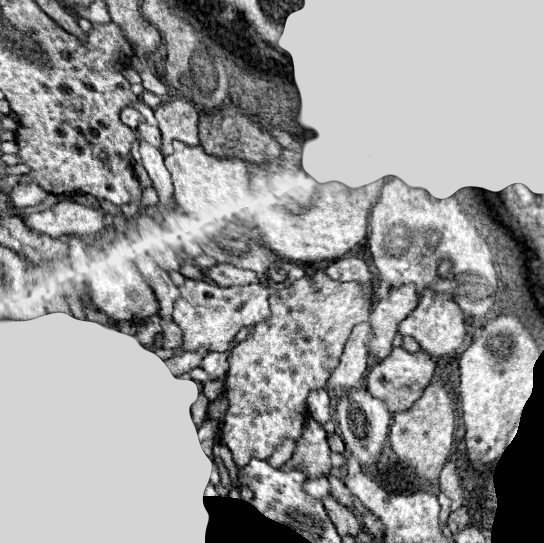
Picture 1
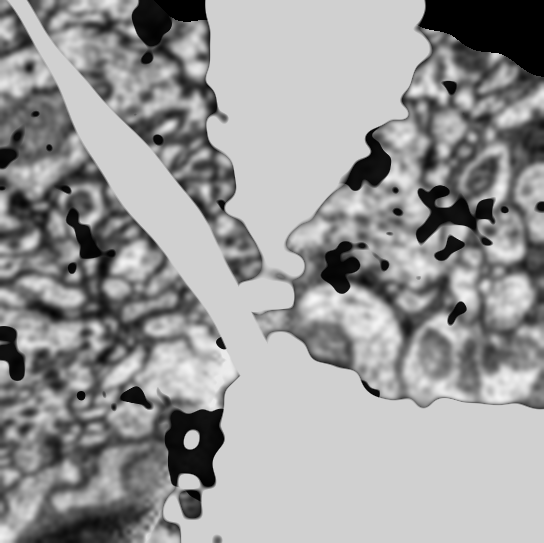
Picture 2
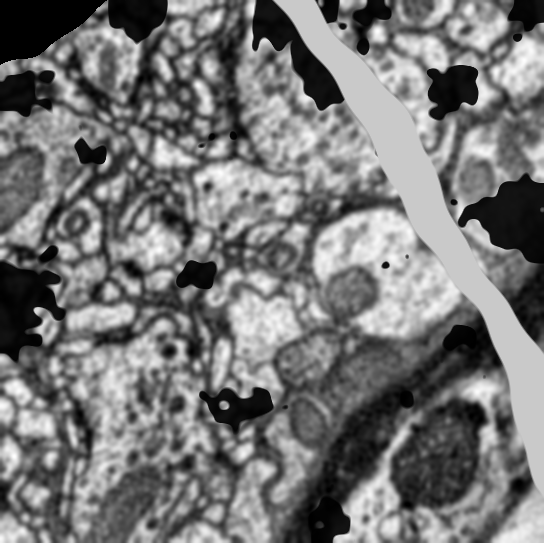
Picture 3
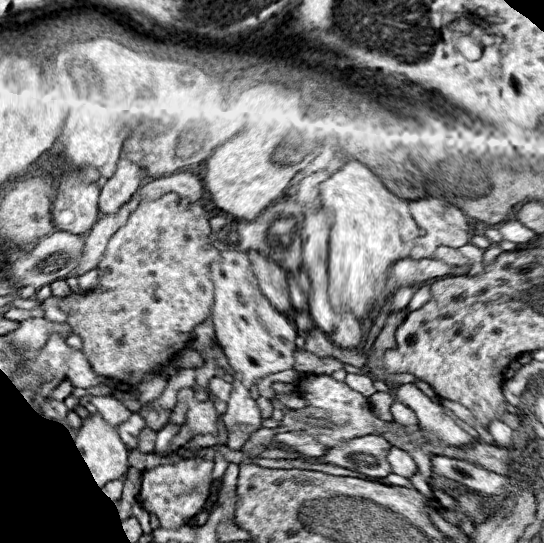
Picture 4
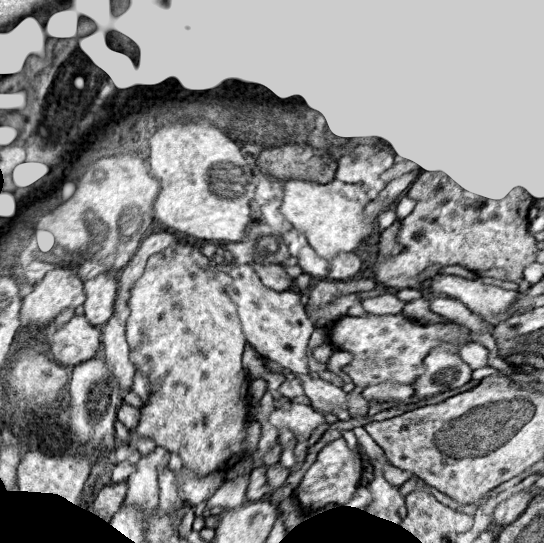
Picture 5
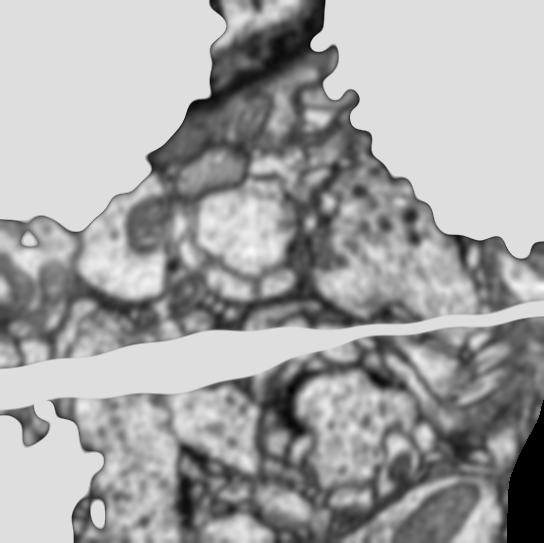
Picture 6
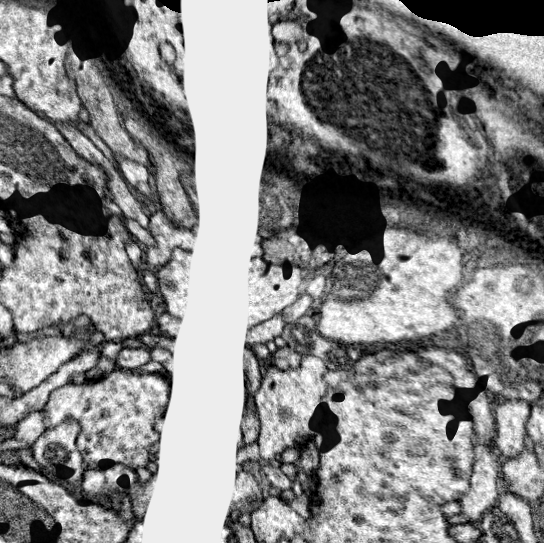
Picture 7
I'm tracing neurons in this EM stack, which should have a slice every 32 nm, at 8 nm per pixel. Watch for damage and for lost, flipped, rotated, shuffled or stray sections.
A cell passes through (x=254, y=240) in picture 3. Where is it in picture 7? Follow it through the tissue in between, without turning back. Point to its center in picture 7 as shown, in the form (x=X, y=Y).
(x=282, y=359)

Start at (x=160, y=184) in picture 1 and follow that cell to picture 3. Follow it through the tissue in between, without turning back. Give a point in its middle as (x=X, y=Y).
(x=222, y=353)

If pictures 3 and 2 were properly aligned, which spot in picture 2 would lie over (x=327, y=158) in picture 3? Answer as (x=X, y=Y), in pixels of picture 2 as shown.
(x=361, y=232)

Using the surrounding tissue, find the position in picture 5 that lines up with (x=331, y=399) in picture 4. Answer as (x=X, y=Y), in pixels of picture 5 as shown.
(x=366, y=336)

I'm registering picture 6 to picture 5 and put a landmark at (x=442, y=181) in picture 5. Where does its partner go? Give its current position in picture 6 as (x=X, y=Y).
(x=362, y=184)

